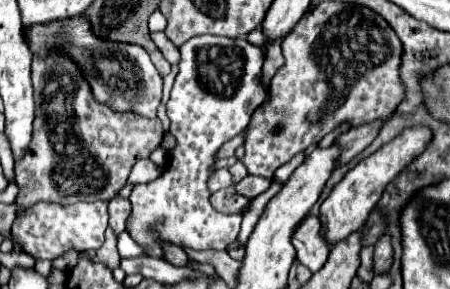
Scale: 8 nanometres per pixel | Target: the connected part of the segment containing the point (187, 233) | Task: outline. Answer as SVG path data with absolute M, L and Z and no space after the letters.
M195 36L187 40L181 48L179 74L175 78L171 98L167 102L167 116L171 118L171 134L177 138L177 146L169 156L169 170L161 174L157 180L147 184L135 184L129 196L133 204L131 218L127 222L127 232L151 254L163 258L163 252L157 240L169 240L177 246L189 246L195 250L217 248L225 250L239 234L241 214L221 214L213 210L209 204L209 188L207 178L211 176L211 166L215 162L215 152L231 140L235 134L243 132L249 124L253 110L265 102L267 88L261 86L261 66L263 66L263 50L245 42L245 38L223 38L223 36Z

